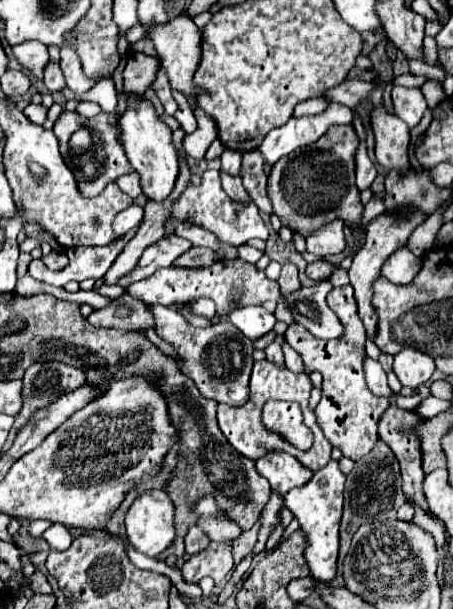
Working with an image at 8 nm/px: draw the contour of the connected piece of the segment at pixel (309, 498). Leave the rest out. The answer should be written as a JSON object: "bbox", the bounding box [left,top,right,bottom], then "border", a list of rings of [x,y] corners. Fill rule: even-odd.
{"bbox":[287,460,345,584],"border":[[[331,460],[327,466],[315,472],[315,476],[311,478],[311,482],[307,482],[307,486],[299,490],[291,490],[291,494],[287,494],[287,508],[299,520],[309,540],[305,554],[307,554],[307,562],[311,568],[311,576],[323,584],[331,584],[337,574],[339,524],[341,524],[341,514],[343,514],[343,488],[345,488],[345,474],[339,470],[339,462]]]}

